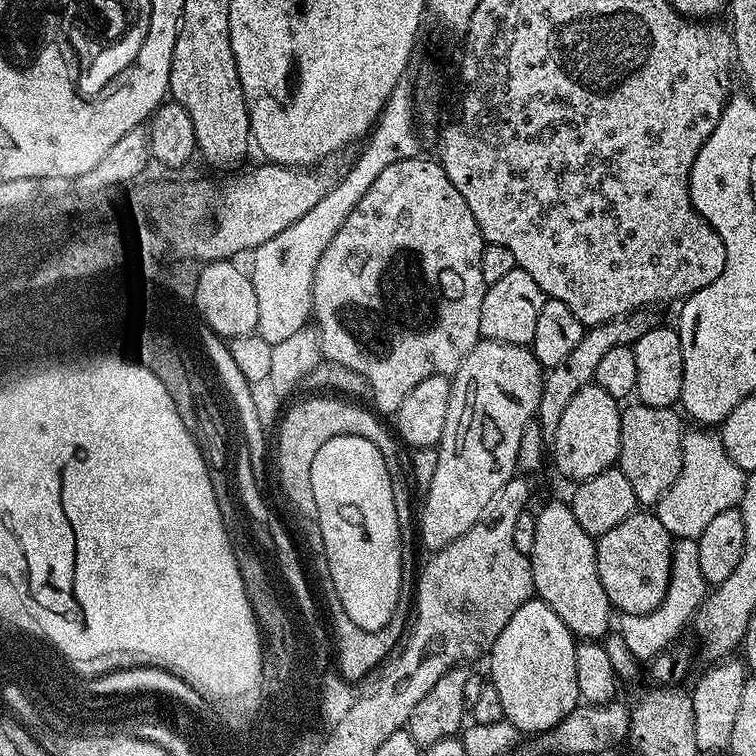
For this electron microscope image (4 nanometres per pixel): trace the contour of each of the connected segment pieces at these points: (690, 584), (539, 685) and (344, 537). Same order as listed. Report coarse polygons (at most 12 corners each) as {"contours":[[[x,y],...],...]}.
{"contours":[[[695,539],[672,546],[666,596],[621,615],[637,662],[651,662],[693,621],[706,595]],[[538,598],[486,656],[504,720],[549,732],[581,703],[577,641]],[[366,438],[314,454],[315,523],[347,623],[402,591],[400,512]]]}

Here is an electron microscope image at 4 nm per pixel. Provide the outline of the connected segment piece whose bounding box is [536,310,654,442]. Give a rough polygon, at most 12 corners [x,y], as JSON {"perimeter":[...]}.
{"perimeter":[[644,310],[587,329],[543,373],[536,416],[545,441],[570,398],[595,381],[614,346],[652,329]]}

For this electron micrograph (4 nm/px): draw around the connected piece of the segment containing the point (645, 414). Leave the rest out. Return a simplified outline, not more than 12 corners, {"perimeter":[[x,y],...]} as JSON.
{"perimeter":[[620,413],[618,467],[655,506],[682,470],[681,413]]}

